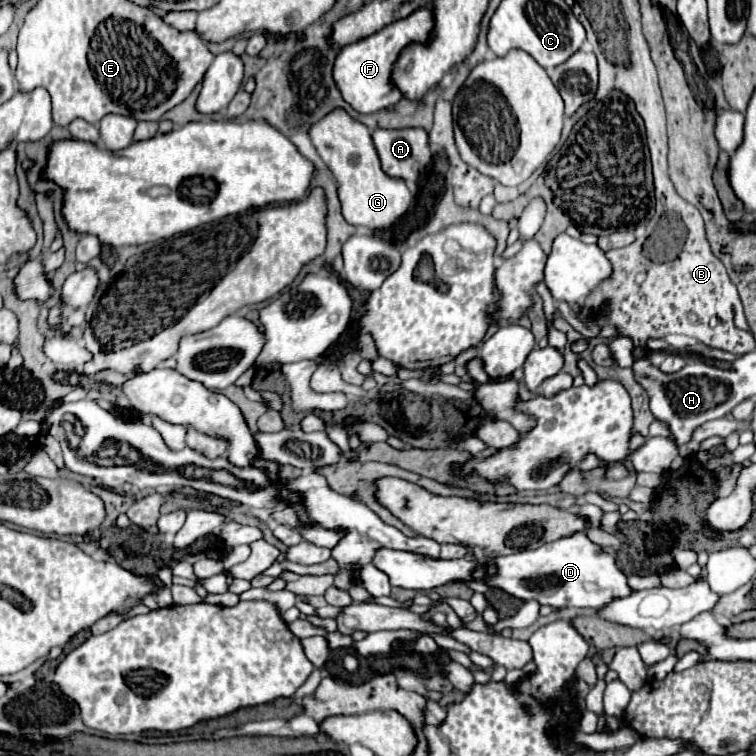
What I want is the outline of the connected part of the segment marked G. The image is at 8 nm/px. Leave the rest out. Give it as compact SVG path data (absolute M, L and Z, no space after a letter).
M334 109L332 113L324 115L316 125L312 125L312 129L308 129L308 137L338 181L342 215L348 223L364 225L372 231L384 229L412 207L414 195L408 191L404 181L388 177L382 171L370 129L358 119L350 117L344 109Z

